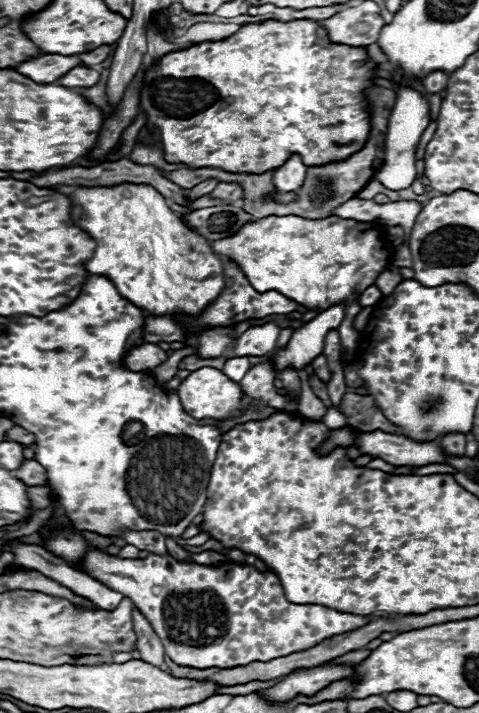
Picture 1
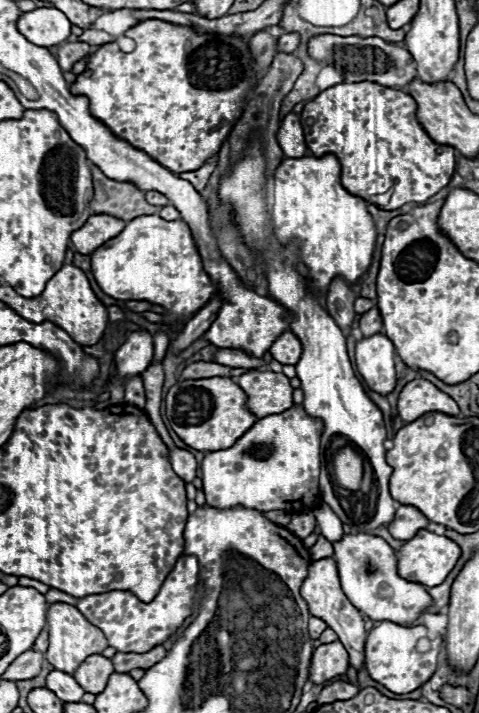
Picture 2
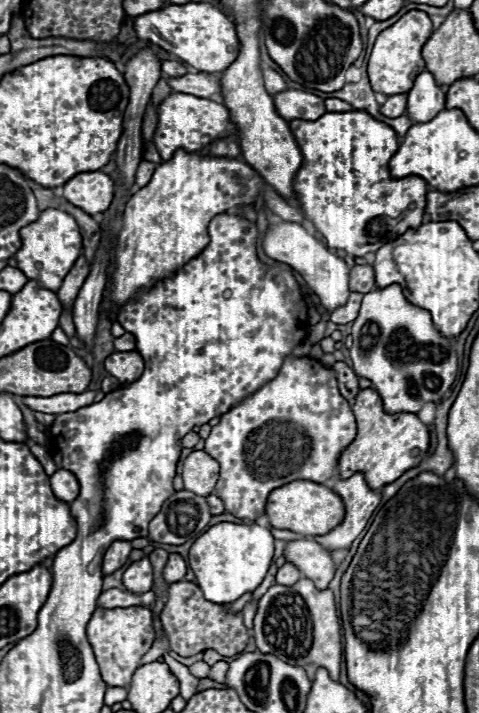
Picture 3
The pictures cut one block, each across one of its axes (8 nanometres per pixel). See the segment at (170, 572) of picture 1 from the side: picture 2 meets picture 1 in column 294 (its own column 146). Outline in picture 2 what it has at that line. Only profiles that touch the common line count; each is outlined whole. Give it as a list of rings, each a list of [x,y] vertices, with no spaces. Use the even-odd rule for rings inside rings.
[[[180,556],[172,568],[172,572],[166,576],[158,596],[150,602],[134,602],[132,592],[120,592],[112,590],[106,594],[94,594],[80,598],[78,610],[88,618],[90,624],[98,626],[112,648],[118,652],[136,652],[144,654],[152,650],[154,646],[162,644],[170,634],[174,634],[182,622],[192,616],[194,608],[194,592],[198,584],[198,562],[196,556]]]

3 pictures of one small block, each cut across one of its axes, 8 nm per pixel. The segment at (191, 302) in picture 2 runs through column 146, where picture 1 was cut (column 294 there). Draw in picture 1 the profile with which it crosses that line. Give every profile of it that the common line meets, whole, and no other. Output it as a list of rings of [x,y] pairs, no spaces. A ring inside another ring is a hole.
[[[266,216],[262,220],[246,224],[244,228],[238,230],[238,234],[212,242],[212,250],[236,262],[240,270],[246,274],[248,282],[254,286],[254,290],[258,292],[276,290],[286,298],[306,306],[308,310],[322,312],[334,304],[354,300],[354,306],[344,308],[346,318],[350,320],[360,312],[356,298],[368,286],[376,284],[378,276],[390,264],[390,248],[382,240],[382,226],[378,226],[376,222],[358,222],[338,216],[328,216],[320,220],[308,220],[300,216]]]

